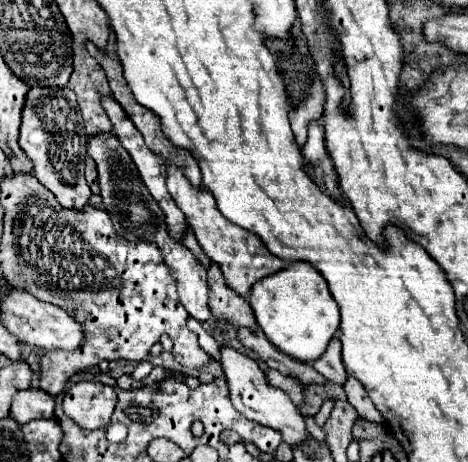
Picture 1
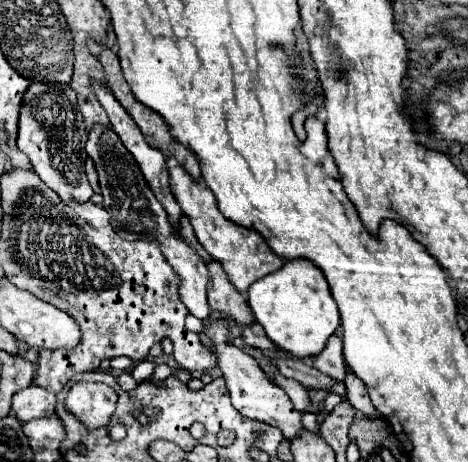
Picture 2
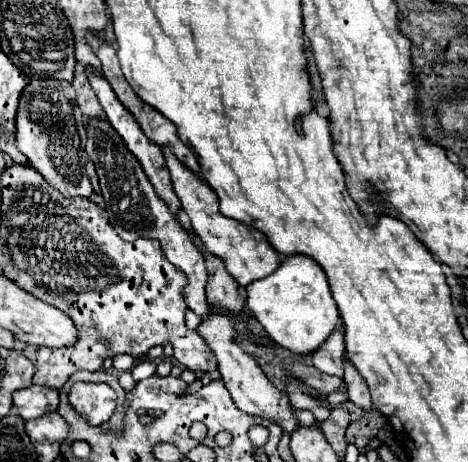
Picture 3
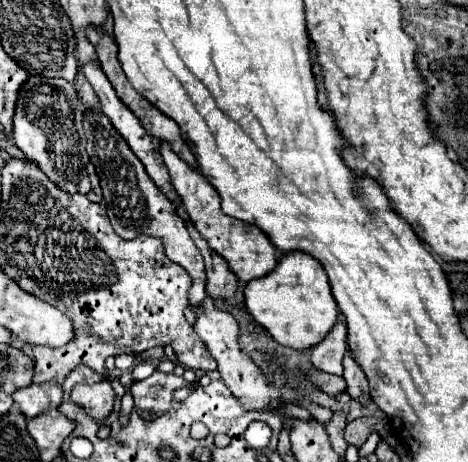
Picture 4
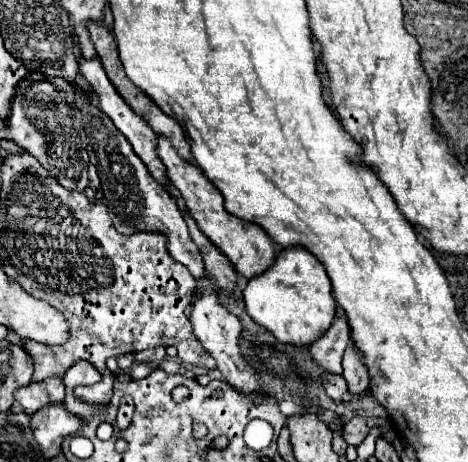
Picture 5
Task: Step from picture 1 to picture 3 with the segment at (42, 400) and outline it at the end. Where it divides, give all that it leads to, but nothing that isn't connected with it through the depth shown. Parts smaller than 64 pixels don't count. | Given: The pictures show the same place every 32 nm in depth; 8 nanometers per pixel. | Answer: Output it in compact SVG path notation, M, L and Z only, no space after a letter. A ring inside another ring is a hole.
M28 386L24 390L14 392L14 406L24 420L38 418L50 410L56 410L60 402L60 392L48 386Z

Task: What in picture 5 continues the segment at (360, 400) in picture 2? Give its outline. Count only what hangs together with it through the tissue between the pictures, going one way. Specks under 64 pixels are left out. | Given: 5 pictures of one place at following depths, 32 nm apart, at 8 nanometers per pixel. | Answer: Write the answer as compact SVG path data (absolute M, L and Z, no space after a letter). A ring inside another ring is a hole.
M354 344L344 352L342 366L344 366L342 376L346 378L346 382L348 382L348 386L350 386L350 392L356 392L356 394L366 392L366 390L368 390L368 382L370 382L368 366L364 364L362 352L356 350Z

